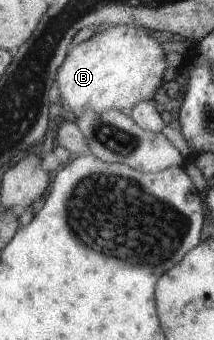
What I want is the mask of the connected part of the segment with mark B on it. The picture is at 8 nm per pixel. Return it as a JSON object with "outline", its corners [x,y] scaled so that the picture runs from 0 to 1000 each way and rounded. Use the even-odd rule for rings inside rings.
{"outline":[[[519,74],[453,91],[383,126],[336,135],[318,168],[276,203],[271,256],[280,288],[313,321],[350,335],[374,332],[397,315],[421,312],[449,332],[472,335],[500,321],[547,321],[603,329],[654,300],[720,297],[738,256],[757,250],[757,221],[785,185],[738,115],[710,109],[706,88],[673,76]]]}

